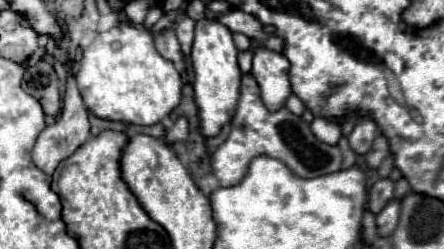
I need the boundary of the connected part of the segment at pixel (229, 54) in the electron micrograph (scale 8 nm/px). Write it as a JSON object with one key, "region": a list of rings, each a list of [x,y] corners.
{"region":[[[201,19],[195,25],[195,41],[191,49],[193,69],[195,69],[195,103],[199,109],[199,131],[203,137],[217,137],[233,117],[235,107],[239,103],[239,87],[241,87],[241,69],[237,63],[237,47],[231,39],[231,31],[217,21]]]}

